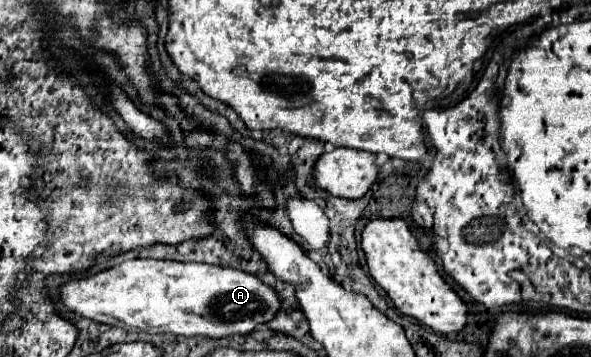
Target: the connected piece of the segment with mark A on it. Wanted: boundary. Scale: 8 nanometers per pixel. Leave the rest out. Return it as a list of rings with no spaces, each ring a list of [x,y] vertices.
[[[141,258],[127,260],[111,270],[65,284],[61,300],[67,310],[77,316],[131,332],[191,330],[171,334],[207,338],[251,334],[257,326],[271,322],[281,310],[279,294],[249,272],[197,262]]]

